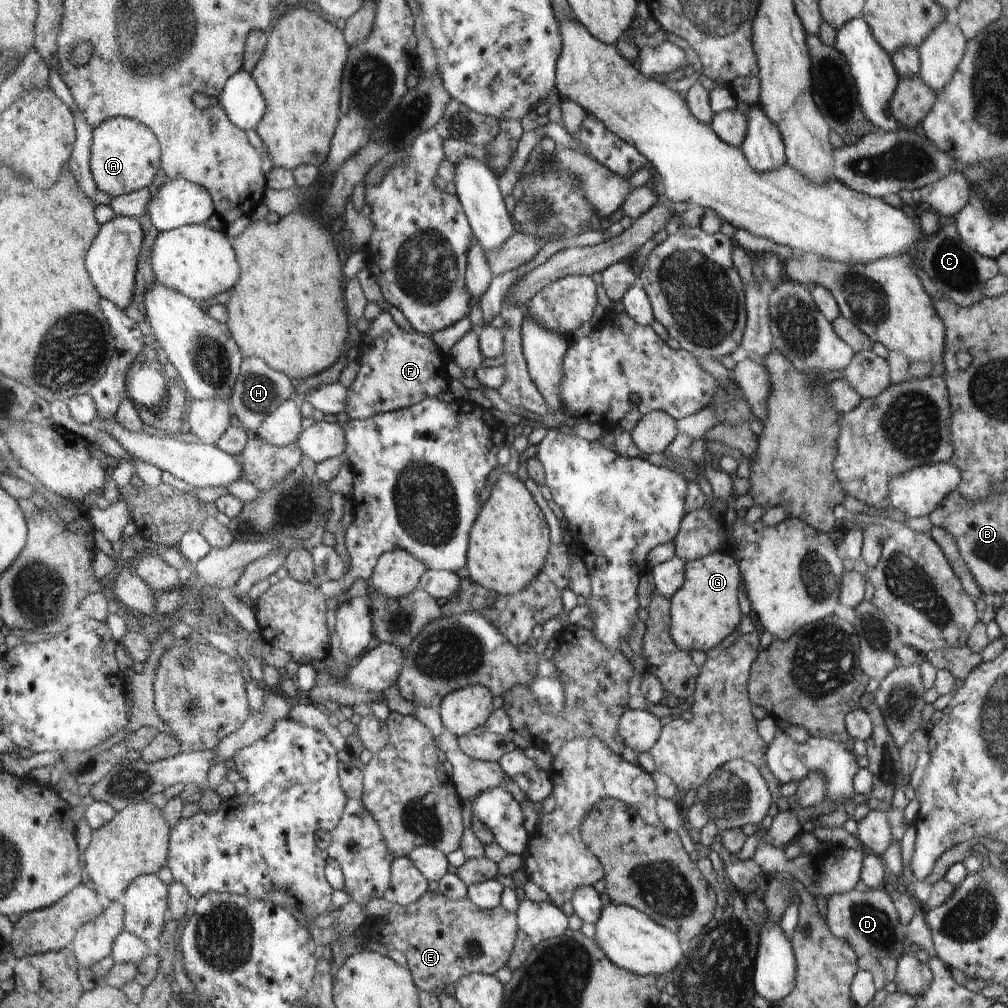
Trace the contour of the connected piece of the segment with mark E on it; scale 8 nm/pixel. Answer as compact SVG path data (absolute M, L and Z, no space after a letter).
M428 890L412 904L393 903L388 916L368 918L357 931L346 936L334 925L328 930L320 930L314 924L309 928L316 944L321 944L322 948L339 939L348 954L364 950L371 941L399 950L406 957L406 967L412 972L415 985L421 991L438 996L448 984L455 984L463 976L472 973L494 975L508 962L518 932L516 915L506 912L502 905L481 909L468 897L450 900L439 890Z

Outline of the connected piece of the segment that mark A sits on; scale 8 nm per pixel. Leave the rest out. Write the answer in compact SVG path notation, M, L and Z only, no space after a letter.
M114 117L93 127L90 168L97 189L117 197L150 186L160 164L158 138L152 138L151 128L136 119Z

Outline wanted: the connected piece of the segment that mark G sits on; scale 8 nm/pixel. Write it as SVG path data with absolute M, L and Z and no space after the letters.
M716 551L698 560L685 561L684 582L680 590L669 598L670 634L683 651L703 650L707 653L738 628L742 618L738 606L740 571L732 555L722 551Z

